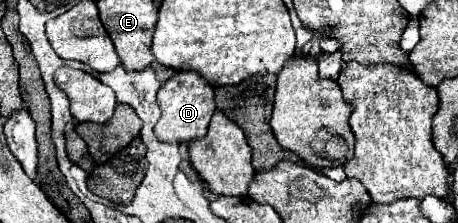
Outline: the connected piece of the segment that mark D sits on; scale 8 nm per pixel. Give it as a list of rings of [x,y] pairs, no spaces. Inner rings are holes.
[[[195,70],[177,72],[171,76],[157,94],[157,102],[161,106],[161,120],[155,126],[157,138],[161,142],[189,142],[193,138],[201,138],[207,132],[209,120],[215,114],[215,92],[213,86]]]

